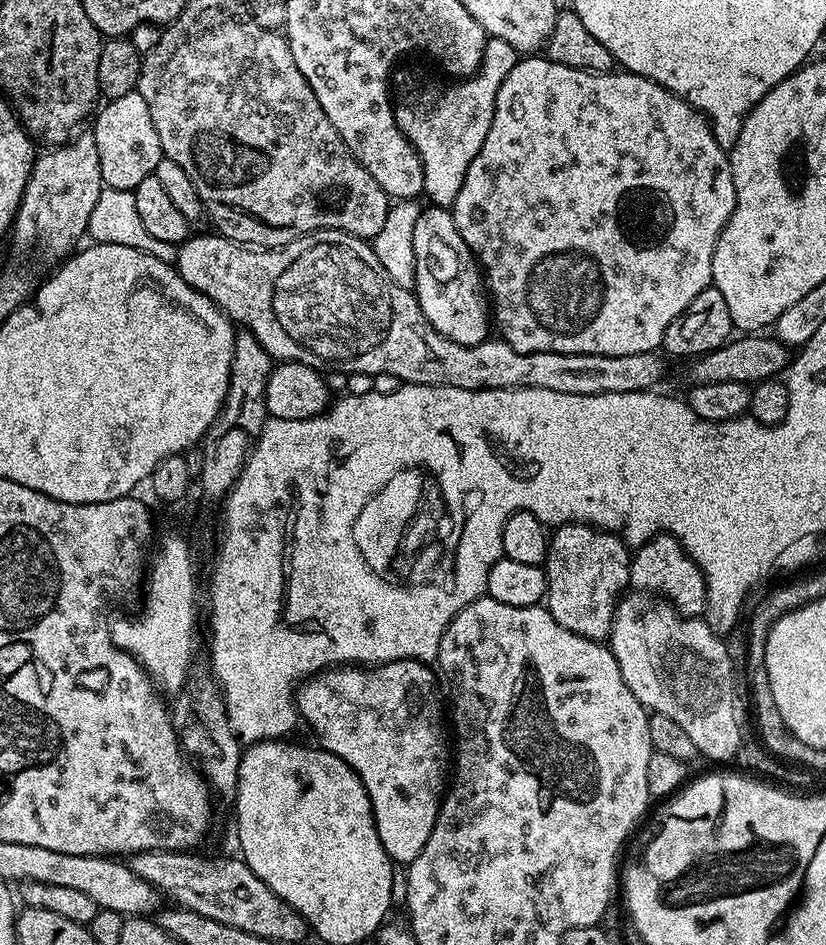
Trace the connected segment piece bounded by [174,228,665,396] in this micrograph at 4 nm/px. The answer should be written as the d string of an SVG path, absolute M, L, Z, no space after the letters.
M319 228L317 232L309 232L306 236L299 236L297 240L283 248L271 250L253 250L251 247L235 244L232 240L227 240L225 236L211 235L193 235L177 247L174 261L176 271L180 273L181 278L187 284L194 286L194 290L206 294L206 298L213 300L228 315L229 320L235 322L241 329L252 332L254 338L258 338L258 342L262 342L264 349L271 354L273 361L276 362L293 360L317 370L329 368L332 372L361 372L364 376L393 376L396 382L405 384L437 384L438 386L461 388L462 390L541 388L542 390L558 390L558 394L582 394L583 396L647 392L655 389L656 383L664 376L665 357L659 351L611 356L610 354L566 354L565 352L519 352L514 350L514 346L507 344L503 338L489 338L474 346L462 346L458 342L450 342L450 338L438 334L438 330L434 330L434 326L430 326L430 322L426 322L426 314L422 314L420 303L416 301L415 295L409 289L398 286L396 282L391 280L390 274L382 268L382 263L375 257L369 241L346 234L342 230Z

